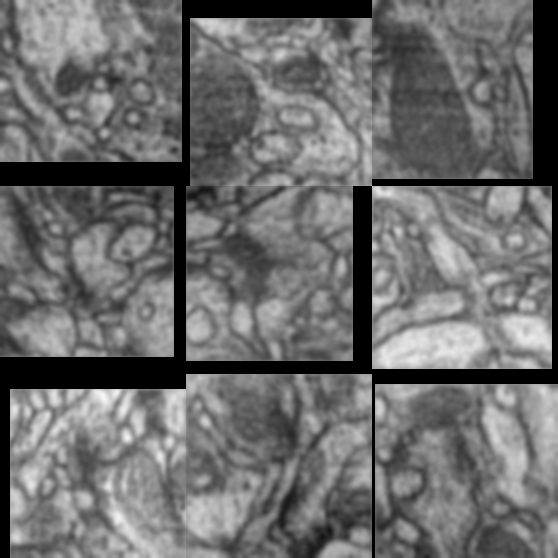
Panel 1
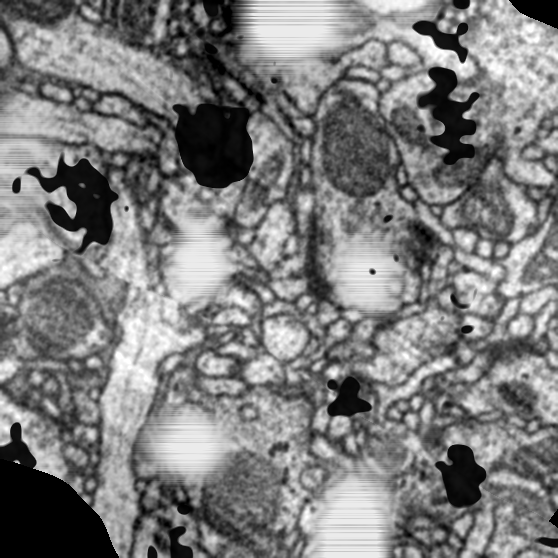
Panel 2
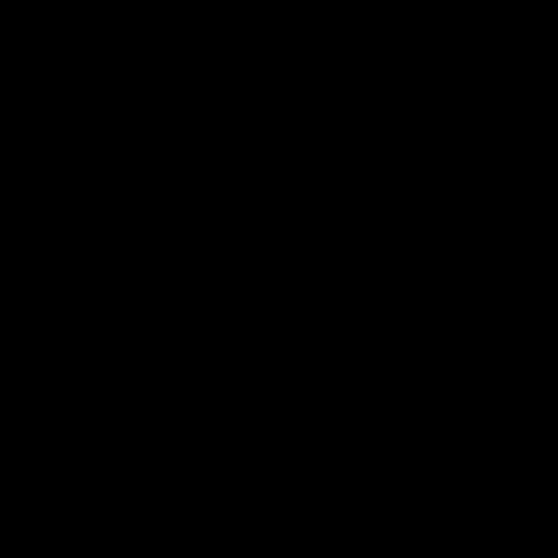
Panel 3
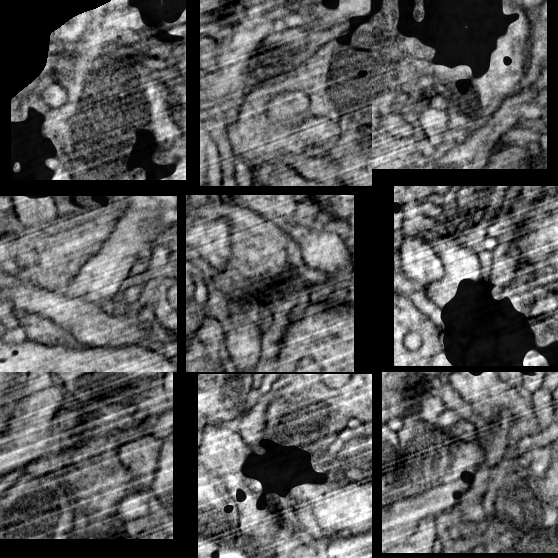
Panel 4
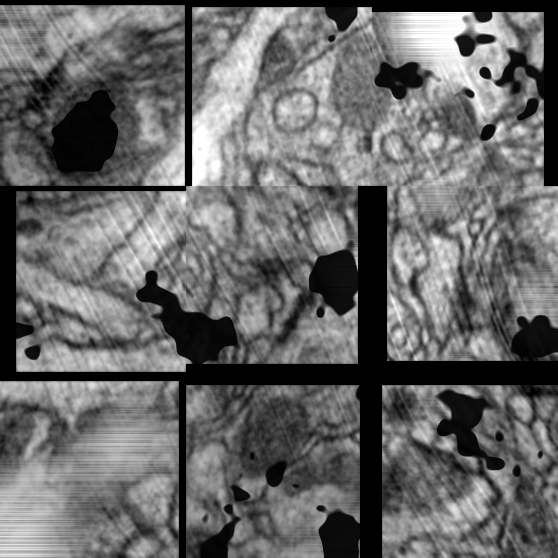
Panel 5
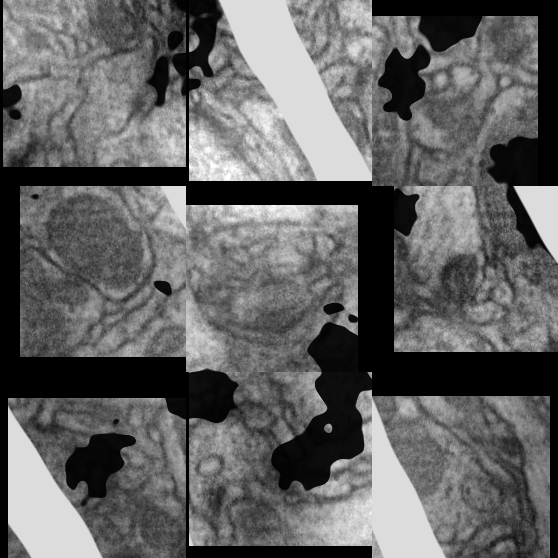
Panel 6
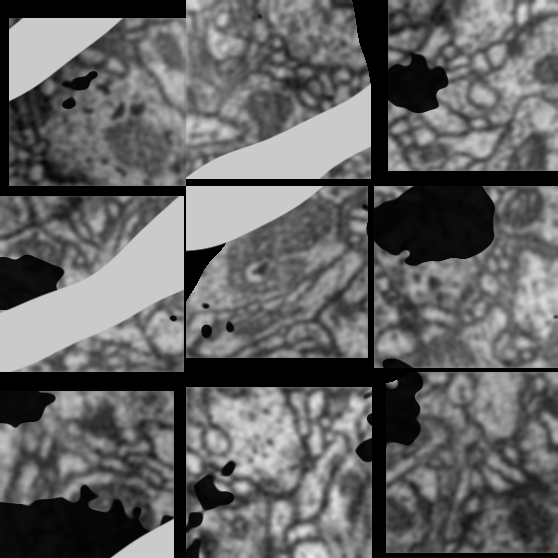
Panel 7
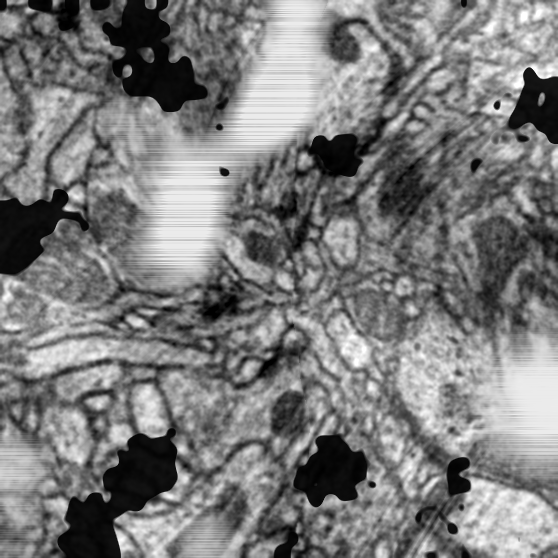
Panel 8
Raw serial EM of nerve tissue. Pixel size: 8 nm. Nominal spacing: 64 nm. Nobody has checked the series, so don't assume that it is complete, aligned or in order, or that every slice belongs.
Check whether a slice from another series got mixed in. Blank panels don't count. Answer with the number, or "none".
none

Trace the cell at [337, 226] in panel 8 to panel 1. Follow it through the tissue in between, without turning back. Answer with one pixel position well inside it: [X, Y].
[323, 212]

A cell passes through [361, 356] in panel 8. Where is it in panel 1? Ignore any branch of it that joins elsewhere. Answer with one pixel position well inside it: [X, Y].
[191, 228]

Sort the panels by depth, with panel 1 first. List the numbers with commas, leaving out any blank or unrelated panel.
1, 4, 5, 2, 6, 7, 8

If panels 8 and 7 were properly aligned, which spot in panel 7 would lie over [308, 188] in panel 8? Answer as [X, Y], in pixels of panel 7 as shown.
[258, 512]

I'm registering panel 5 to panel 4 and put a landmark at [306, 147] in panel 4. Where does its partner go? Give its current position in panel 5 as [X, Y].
[309, 153]

